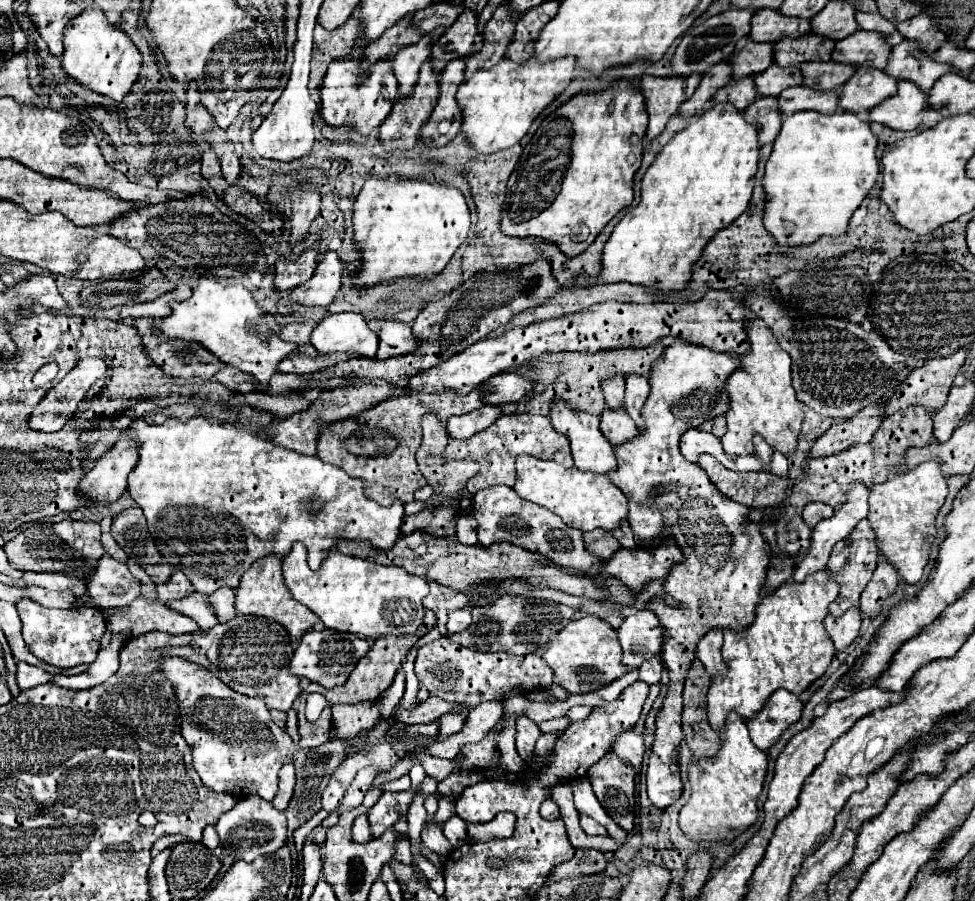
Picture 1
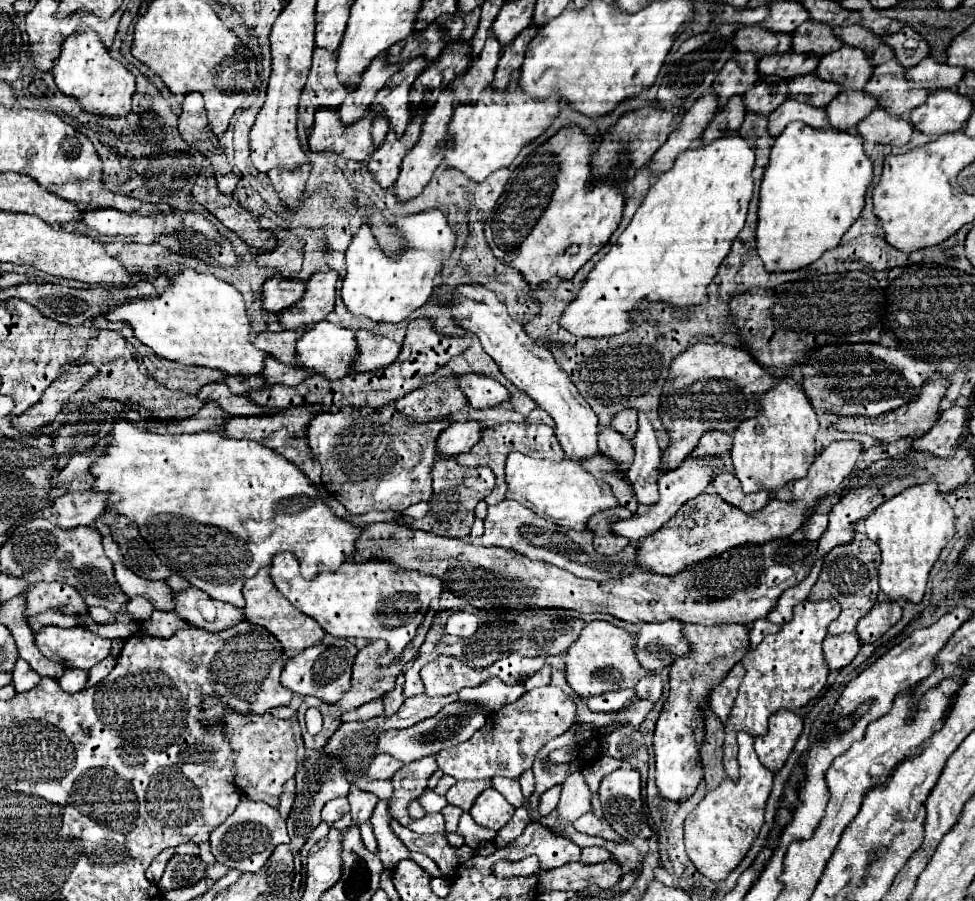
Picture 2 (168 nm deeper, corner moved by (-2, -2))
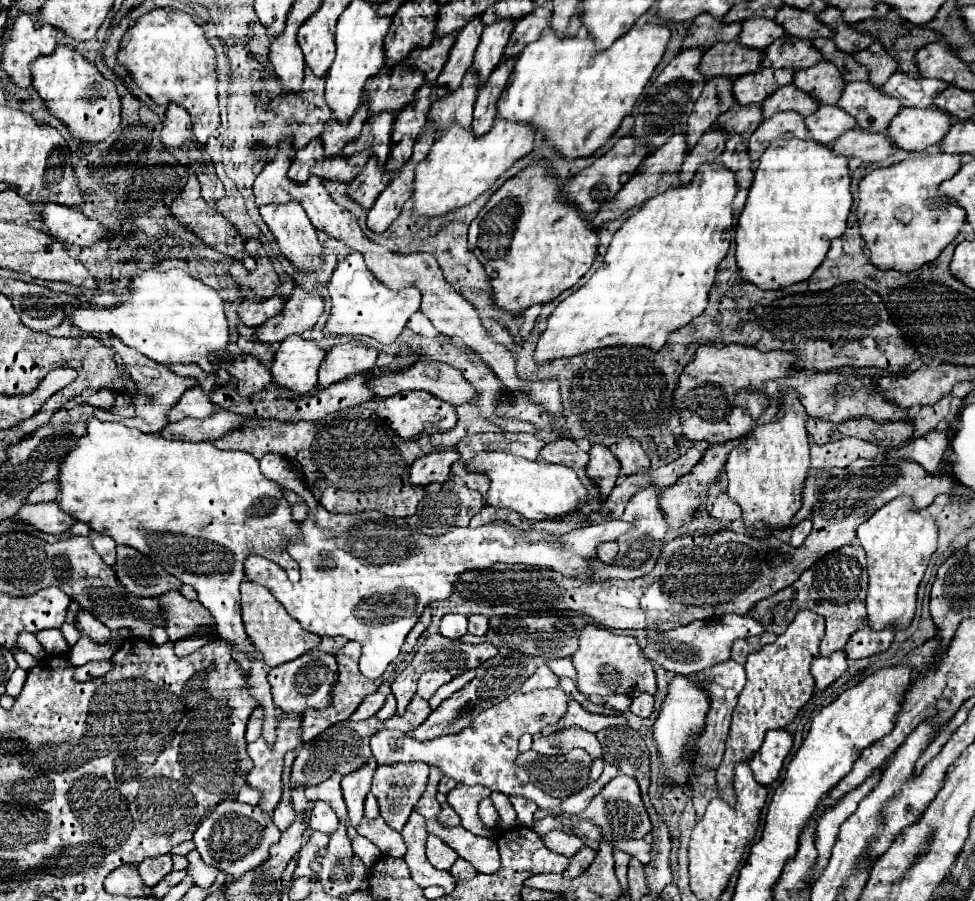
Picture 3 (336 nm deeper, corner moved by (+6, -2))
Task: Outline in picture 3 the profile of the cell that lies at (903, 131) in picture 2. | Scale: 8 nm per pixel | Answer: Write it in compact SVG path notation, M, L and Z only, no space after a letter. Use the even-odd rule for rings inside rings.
M854 127L840 135L834 143L834 151L846 157L860 157L864 163L878 163L884 161L892 153L894 145L884 133L866 131Z

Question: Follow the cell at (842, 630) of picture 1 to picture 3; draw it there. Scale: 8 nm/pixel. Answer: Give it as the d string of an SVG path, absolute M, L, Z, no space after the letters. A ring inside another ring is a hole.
M842 649L834 651L828 657L820 655L810 665L810 671L812 671L814 679L816 679L816 687L820 691L826 689L828 685L832 685L846 669L848 669L848 657L846 657L846 653Z

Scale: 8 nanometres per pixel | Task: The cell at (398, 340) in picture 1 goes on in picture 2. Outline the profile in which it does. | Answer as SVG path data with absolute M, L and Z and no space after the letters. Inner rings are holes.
M356 331L356 347L360 347L360 357L352 363L354 371L376 371L396 361L400 345L394 339L374 335L372 331Z

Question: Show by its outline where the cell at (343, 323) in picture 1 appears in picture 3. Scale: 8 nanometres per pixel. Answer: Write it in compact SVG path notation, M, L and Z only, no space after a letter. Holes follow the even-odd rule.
M302 335L286 337L282 341L282 345L278 347L276 359L270 367L274 383L288 387L288 389L294 389L300 395L318 391L318 369L320 369L320 363L324 361L324 357L326 357L326 351L314 339L302 339Z

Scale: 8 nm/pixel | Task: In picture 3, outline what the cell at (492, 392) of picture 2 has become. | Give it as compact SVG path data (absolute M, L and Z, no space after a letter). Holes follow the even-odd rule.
M422 359L420 363L404 369L404 371L396 371L396 373L384 373L376 379L370 379L370 387L372 387L372 393L376 397L388 397L388 395L396 395L400 391L412 391L412 389L422 389L422 391L428 391L436 397L440 397L442 401L448 401L452 405L464 405L464 403L470 403L476 399L476 389L464 379L464 375L452 367L452 365L446 365L446 363L438 363L438 361L430 361L430 359Z

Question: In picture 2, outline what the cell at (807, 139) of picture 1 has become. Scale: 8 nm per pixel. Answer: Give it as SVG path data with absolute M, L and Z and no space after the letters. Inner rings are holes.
M800 121L790 123L780 137L776 137L770 151L770 163L764 169L756 223L756 251L768 273L786 273L808 267L818 261L824 251L836 247L850 225L864 209L864 195L872 183L872 161L866 157L862 137L834 131L814 129Z

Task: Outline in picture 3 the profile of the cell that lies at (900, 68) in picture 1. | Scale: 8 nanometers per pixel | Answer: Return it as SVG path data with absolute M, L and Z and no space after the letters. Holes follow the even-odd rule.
M854 81L844 87L838 107L844 107L856 117L858 125L868 131L886 131L892 117L900 111L900 101L892 95L884 95L870 81Z

